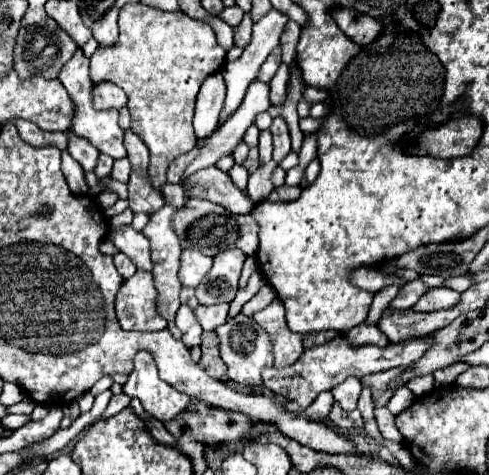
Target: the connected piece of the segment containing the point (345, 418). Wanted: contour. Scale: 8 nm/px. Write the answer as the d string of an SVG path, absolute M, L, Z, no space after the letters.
M337 401L333 403L333 409L331 409L331 413L329 413L329 419L331 419L337 427L343 427L343 429L357 429L357 427L363 425L361 413L359 413L357 409L351 411L351 413L347 413L347 411L343 411L343 409L339 407Z

